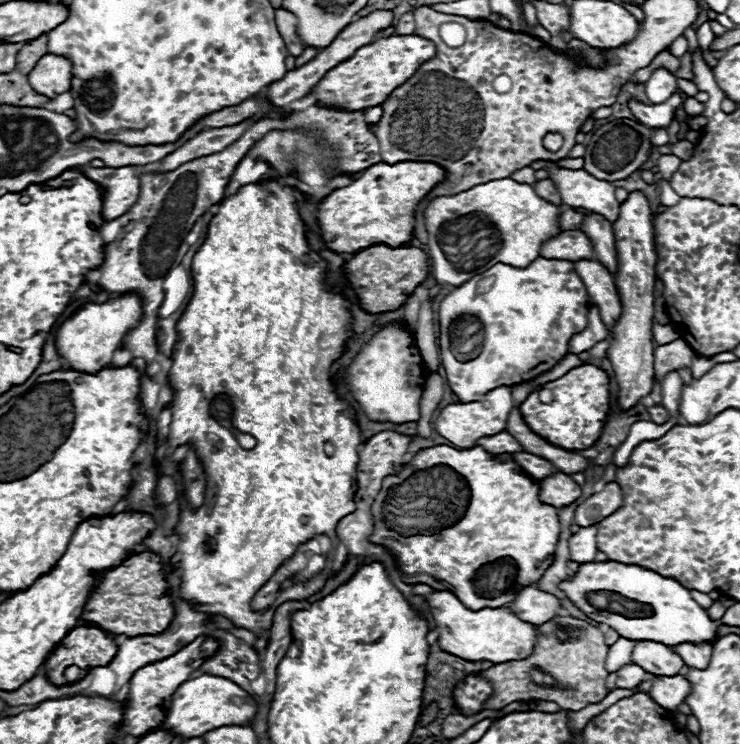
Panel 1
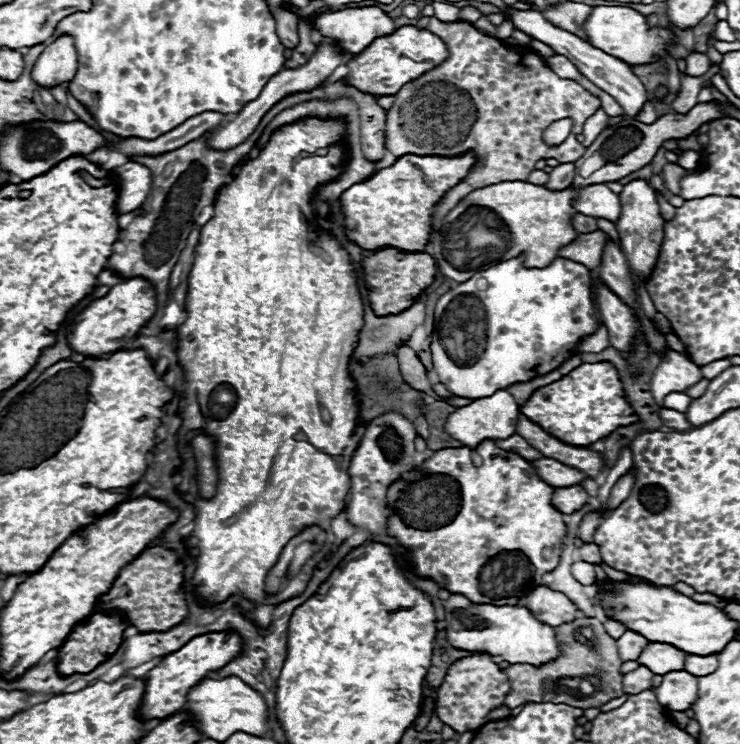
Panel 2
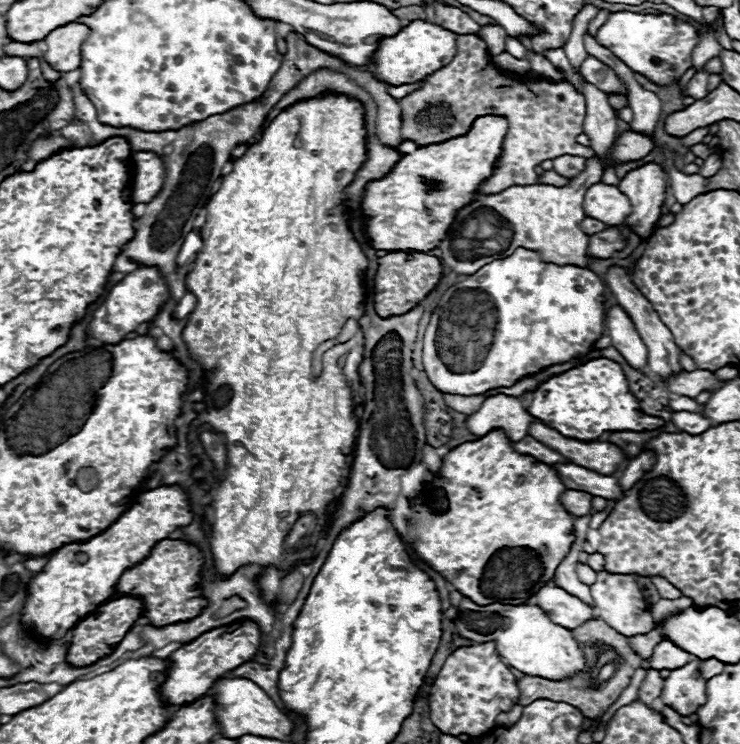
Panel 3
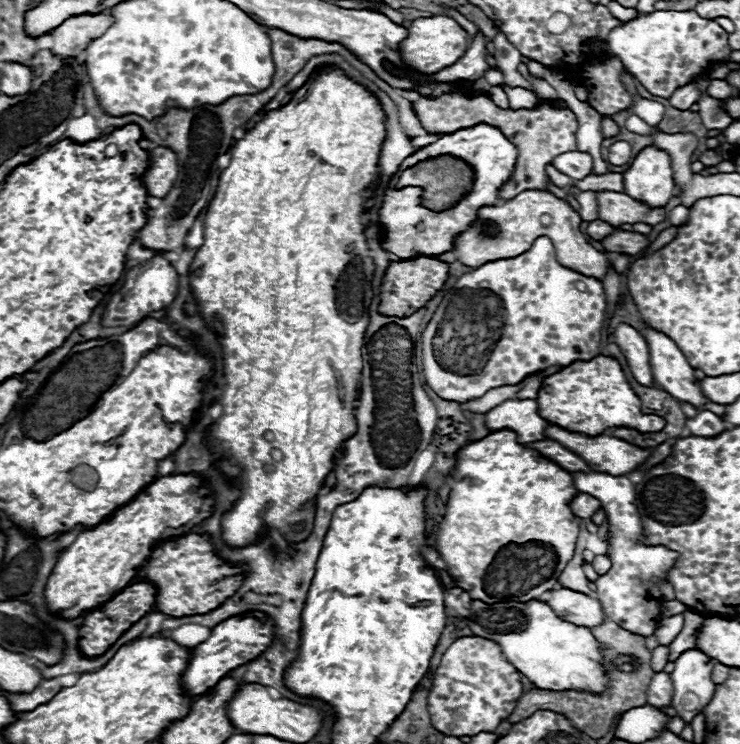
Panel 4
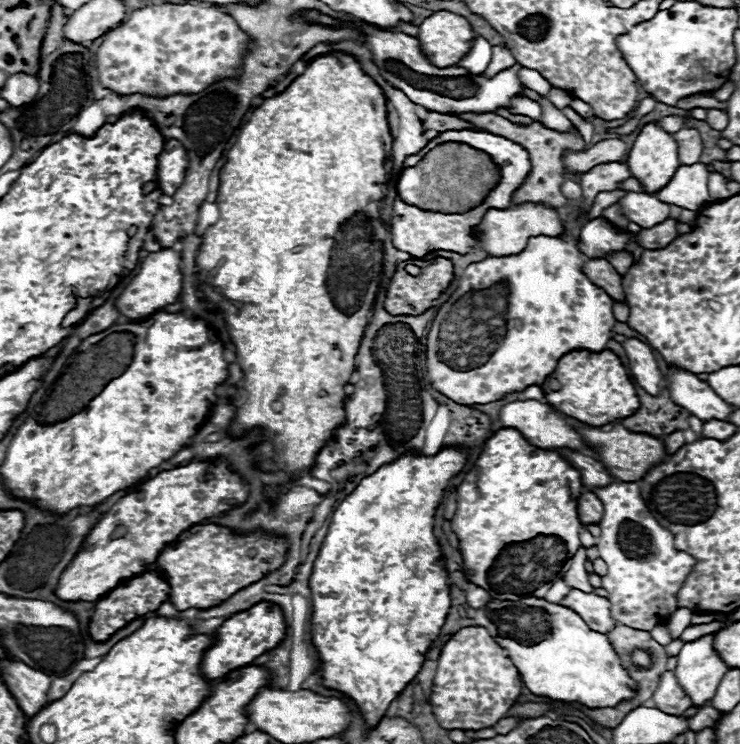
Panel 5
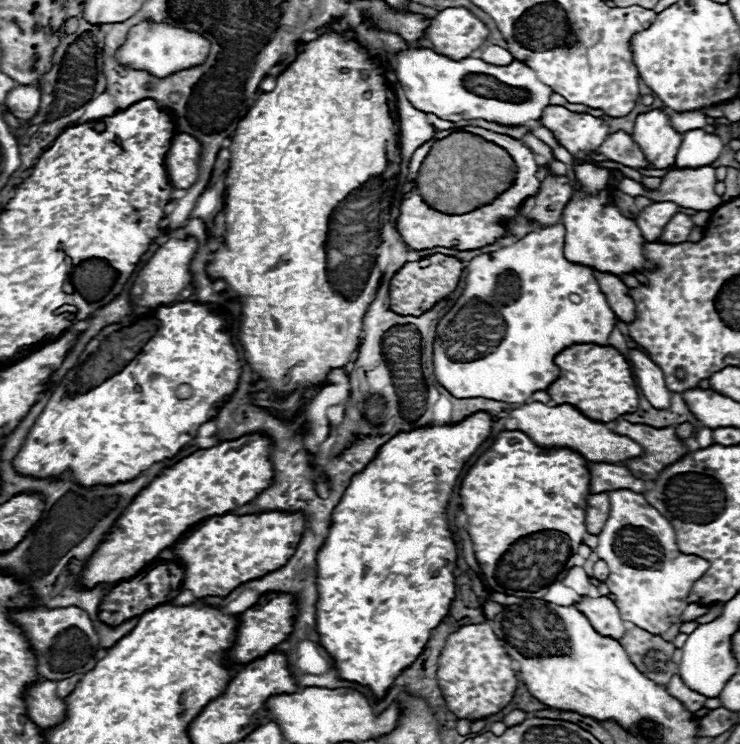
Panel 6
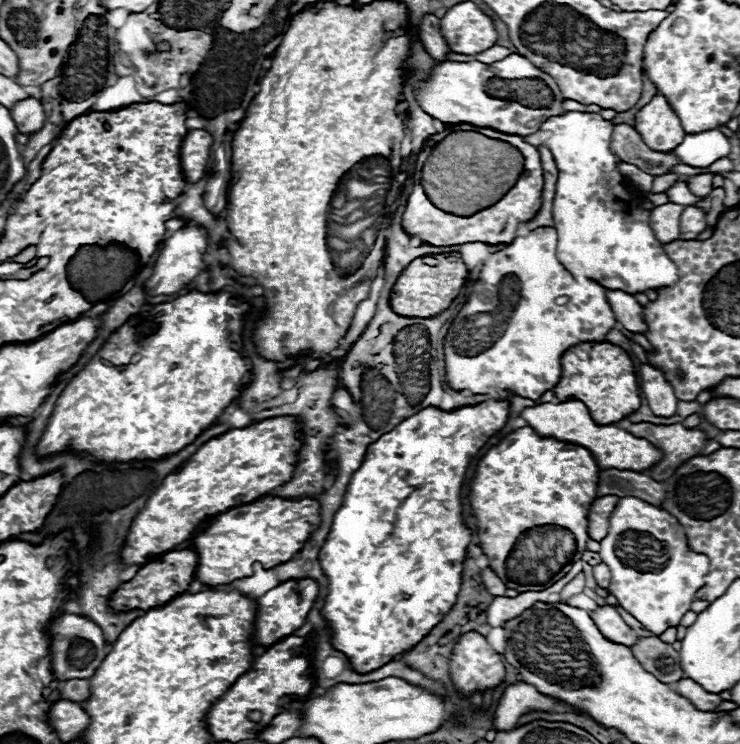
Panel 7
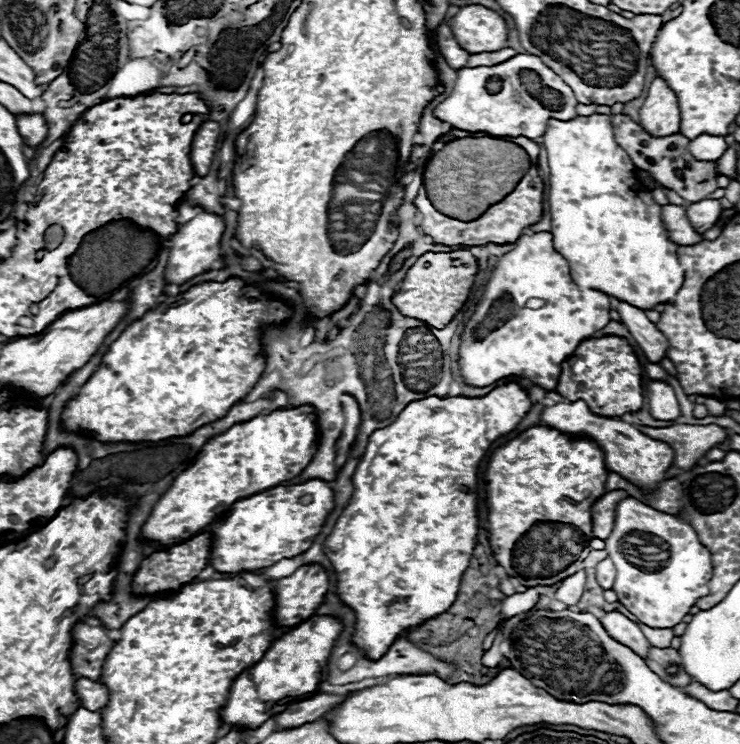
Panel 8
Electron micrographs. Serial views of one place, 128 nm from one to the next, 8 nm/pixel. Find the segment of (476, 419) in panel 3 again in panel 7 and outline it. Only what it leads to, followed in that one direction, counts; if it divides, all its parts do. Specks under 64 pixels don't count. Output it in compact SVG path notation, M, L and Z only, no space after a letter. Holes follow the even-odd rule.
M580 400L558 402L558 404L554 402L538 404L532 408L524 408L520 416L542 438L554 438L560 442L572 442L572 444L584 446L586 450L592 452L600 468L630 468L632 472L644 472L646 468L650 468L650 464L656 464L662 458L662 452L656 446L652 446L648 440L636 438L630 432L616 428L614 424L596 424L590 418L588 408Z

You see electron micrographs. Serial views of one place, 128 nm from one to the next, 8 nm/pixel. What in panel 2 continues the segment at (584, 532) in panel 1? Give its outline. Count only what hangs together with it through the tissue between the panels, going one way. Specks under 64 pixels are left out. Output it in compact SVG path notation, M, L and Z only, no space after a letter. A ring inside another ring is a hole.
M584 542L582 546L580 546L580 560L584 560L584 562L590 562L590 564L598 564L598 562L602 562L602 558L600 558L600 550L598 550L598 546L594 544L594 542Z

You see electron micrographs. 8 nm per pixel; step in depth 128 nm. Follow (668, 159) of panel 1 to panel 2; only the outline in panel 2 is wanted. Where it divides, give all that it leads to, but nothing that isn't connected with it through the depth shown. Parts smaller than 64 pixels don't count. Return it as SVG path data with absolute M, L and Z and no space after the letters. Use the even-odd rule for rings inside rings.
M668 162L664 168L662 168L662 178L664 178L664 184L666 188L672 192L672 194L680 194L680 178L686 174L686 170L678 164L672 164Z

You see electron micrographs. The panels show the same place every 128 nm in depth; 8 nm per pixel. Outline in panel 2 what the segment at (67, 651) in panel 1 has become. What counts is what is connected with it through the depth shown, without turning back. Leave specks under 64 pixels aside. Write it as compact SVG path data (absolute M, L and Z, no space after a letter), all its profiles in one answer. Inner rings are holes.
M92 614L90 618L82 620L80 624L74 626L70 636L64 640L64 644L58 648L56 656L56 670L60 676L72 676L72 674L88 674L92 672L98 664L106 662L122 644L124 640L124 628L128 624L120 616L106 616L106 614Z

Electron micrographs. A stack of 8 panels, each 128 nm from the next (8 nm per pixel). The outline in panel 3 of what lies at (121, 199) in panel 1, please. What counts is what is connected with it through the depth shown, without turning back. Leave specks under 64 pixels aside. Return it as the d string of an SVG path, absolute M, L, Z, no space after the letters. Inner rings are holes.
M138 152L132 156L134 160L134 184L132 184L132 202L150 202L164 184L166 172L164 164L152 152Z

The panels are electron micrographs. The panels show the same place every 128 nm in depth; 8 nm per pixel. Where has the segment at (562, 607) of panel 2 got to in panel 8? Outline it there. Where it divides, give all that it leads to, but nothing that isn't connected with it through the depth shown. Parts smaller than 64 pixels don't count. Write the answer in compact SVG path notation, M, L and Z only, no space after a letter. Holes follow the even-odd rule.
M606 612L600 618L600 624L606 628L610 638L618 640L620 644L626 644L628 648L634 648L638 656L646 656L646 648L650 648L650 644L630 618L626 618L620 612Z

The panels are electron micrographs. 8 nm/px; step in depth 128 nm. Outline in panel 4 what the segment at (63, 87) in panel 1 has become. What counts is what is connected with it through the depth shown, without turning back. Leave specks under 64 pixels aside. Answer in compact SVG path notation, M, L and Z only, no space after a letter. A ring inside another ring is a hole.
M104 10L100 14L82 14L70 20L64 20L58 28L40 36L37 40L40 49L48 49L60 58L76 58L84 48L88 48L90 40L102 36L110 26L110 14Z

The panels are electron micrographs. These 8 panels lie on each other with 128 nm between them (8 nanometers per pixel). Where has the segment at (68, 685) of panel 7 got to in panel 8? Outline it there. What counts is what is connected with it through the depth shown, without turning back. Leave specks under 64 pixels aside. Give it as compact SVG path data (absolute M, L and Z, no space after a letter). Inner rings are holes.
M78 678L76 684L74 684L74 692L78 694L82 706L92 710L92 712L102 710L106 706L106 702L108 702L108 690L102 684L92 682L92 680Z

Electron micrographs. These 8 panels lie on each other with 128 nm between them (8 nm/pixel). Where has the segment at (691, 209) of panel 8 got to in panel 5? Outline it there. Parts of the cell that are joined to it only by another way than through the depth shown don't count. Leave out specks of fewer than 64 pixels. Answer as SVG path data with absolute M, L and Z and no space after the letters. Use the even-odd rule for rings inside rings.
M668 218L668 220L664 220L662 224L654 226L654 228L644 228L640 234L630 234L630 240L632 240L632 244L640 244L642 248L654 250L654 248L664 248L676 236L678 236L676 220Z

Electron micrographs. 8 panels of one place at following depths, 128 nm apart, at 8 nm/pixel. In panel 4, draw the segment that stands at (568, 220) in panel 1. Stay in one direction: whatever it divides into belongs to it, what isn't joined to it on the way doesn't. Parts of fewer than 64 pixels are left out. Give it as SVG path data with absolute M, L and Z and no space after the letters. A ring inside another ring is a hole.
M592 220L592 222L588 222L588 228L586 228L586 234L594 240L602 240L602 238L610 236L610 232L614 232L614 226L610 226L604 220Z

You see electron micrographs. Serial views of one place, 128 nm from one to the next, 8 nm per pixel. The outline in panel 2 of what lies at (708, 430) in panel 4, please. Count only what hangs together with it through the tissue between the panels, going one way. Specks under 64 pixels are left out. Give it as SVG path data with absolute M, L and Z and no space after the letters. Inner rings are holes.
M662 408L660 410L660 420L664 426L668 428L674 428L674 430L688 430L692 428L692 424L688 424L686 416L678 410L670 410L670 408Z

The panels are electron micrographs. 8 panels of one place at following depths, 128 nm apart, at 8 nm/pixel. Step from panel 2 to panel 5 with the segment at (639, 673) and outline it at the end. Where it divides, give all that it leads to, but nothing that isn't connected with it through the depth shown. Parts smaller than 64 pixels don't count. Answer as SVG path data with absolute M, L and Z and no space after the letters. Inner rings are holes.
M670 670L660 676L658 688L652 694L652 702L662 712L674 714L674 716L680 716L684 710L688 710L692 706L690 698L682 692L682 688L678 686L678 680L676 680L674 672L670 672Z

